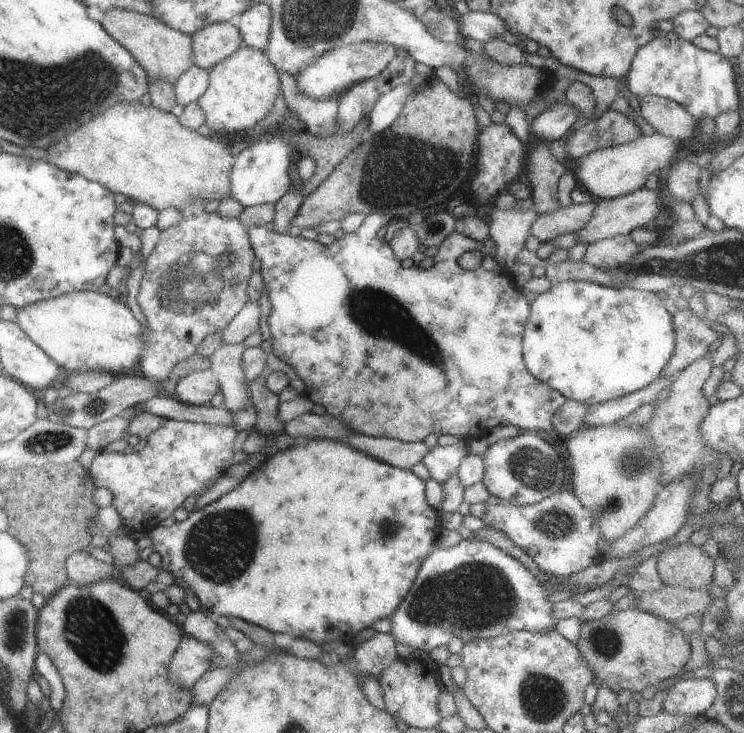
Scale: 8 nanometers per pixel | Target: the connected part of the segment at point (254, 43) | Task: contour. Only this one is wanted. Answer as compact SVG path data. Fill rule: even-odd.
M264 3L255 4L235 18L234 26L241 36L242 45L263 51L269 44L271 10Z

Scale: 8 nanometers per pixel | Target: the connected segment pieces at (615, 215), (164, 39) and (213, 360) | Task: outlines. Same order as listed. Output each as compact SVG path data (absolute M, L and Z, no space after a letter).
M645 187L625 196L605 200L599 199L595 202L595 210L593 210L591 218L587 220L587 224L581 226L580 230L573 232L577 237L575 244L589 245L600 239L616 235L628 235L635 228L641 228L656 218L661 203L663 201L658 192L648 190Z
M113 8L103 12L103 18L98 24L137 60L137 64L145 70L149 81L165 80L173 85L173 82L192 66L190 36L165 26L161 20L153 16L123 8Z
M242 343L224 344L211 354L209 370L217 380L218 388L223 395L223 409L237 410L249 400L248 384L241 372L241 354L246 348Z

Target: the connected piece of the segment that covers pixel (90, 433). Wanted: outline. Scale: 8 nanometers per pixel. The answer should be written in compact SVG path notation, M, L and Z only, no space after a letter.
M123 410L114 418L95 424L87 429L85 447L99 452L111 442L126 438L127 432L125 430L127 430L131 418L133 418L133 414L127 414L127 410Z

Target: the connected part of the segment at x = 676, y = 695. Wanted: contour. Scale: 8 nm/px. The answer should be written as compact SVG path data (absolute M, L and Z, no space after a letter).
M707 678L679 680L667 689L661 710L673 716L701 715L715 699L715 686Z

